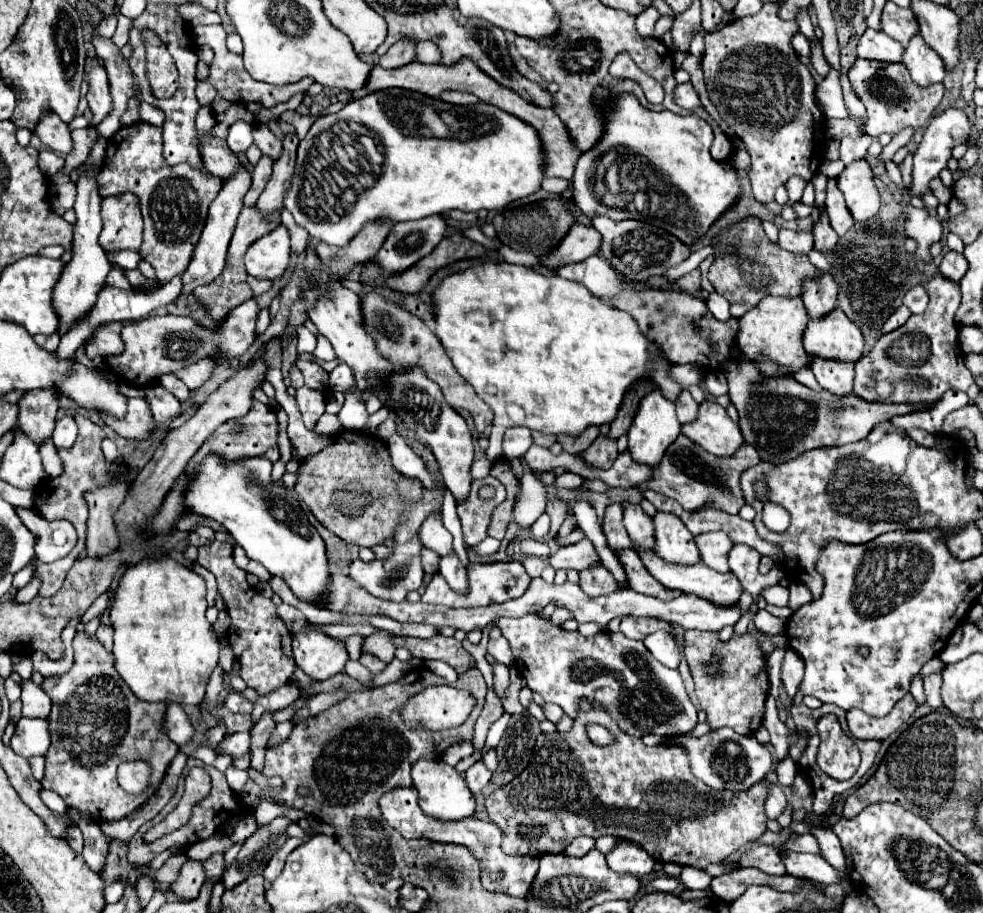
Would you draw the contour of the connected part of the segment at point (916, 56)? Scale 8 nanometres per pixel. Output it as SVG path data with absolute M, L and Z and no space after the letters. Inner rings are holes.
M921 35L913 37L913 41L909 41L909 45L905 47L903 63L909 69L911 79L921 87L943 81L945 65L937 57L937 53L933 53L933 49L925 45L925 39Z

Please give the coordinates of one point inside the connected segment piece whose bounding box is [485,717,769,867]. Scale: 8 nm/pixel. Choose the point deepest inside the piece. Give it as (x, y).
(648, 795)

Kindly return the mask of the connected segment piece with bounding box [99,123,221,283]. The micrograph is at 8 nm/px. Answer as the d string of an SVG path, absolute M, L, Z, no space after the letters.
M135 123L121 127L107 143L107 157L99 173L101 195L119 195L131 191L141 201L141 213L145 221L145 237L141 245L141 259L149 261L161 283L171 281L177 273L185 271L189 257L205 227L207 207L221 189L221 181L209 175L205 169L193 169L191 165L165 165L161 127L149 123Z

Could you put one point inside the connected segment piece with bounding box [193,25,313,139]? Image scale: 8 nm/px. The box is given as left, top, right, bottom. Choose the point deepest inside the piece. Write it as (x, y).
(238, 96)

